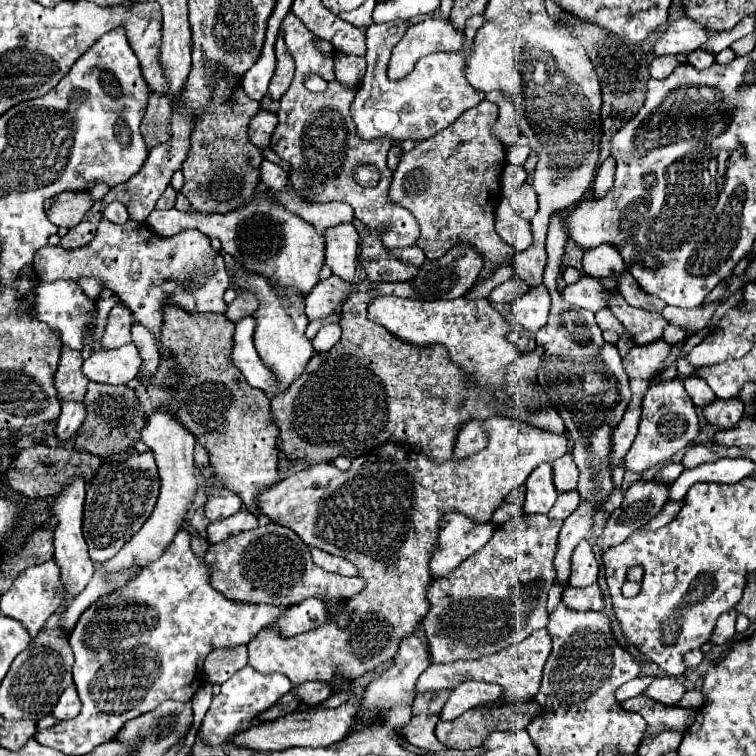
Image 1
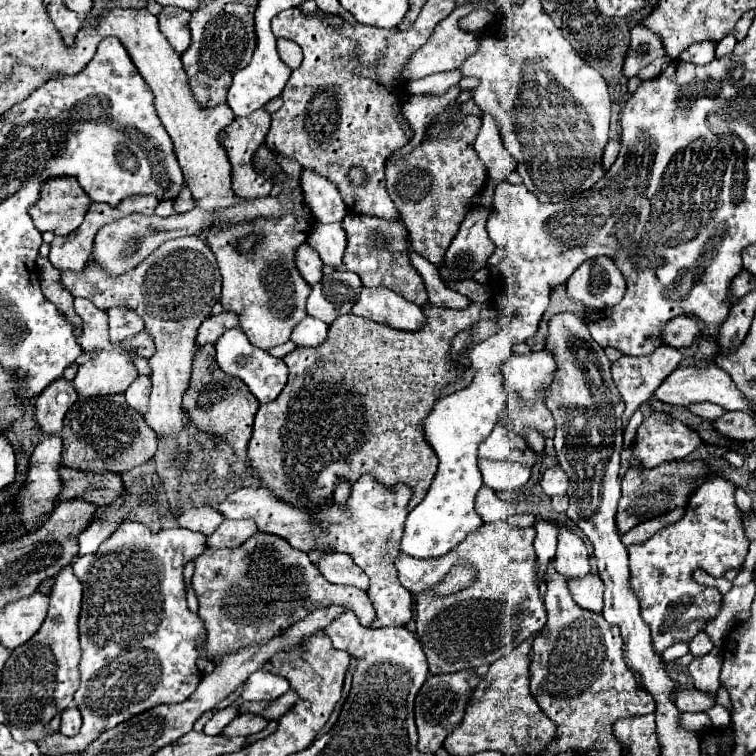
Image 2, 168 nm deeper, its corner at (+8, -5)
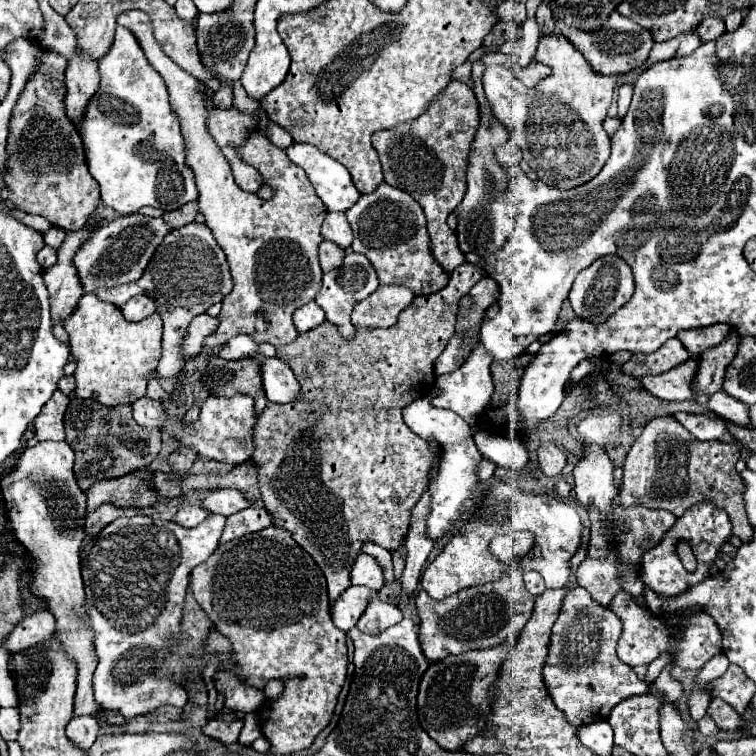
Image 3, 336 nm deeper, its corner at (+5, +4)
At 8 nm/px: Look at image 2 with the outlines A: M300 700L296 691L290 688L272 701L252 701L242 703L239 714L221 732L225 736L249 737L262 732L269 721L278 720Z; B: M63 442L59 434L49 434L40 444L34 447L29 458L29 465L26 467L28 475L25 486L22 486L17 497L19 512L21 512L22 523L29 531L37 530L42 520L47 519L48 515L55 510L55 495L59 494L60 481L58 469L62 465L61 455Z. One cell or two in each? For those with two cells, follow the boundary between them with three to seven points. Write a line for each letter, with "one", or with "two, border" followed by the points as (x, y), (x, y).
A: two, border (239, 713), (258, 713), (263, 715), (268, 721)
B: one

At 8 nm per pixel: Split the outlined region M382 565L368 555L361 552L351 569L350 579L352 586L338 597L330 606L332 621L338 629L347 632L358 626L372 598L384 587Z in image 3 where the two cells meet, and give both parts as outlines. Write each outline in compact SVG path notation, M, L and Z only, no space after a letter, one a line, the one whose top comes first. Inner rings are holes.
M361 552L351 569L350 579L352 586L364 586L380 591L384 587L382 565L368 555Z
M349 586L330 606L332 621L338 629L347 632L358 626L372 598L377 596L377 590L364 586Z

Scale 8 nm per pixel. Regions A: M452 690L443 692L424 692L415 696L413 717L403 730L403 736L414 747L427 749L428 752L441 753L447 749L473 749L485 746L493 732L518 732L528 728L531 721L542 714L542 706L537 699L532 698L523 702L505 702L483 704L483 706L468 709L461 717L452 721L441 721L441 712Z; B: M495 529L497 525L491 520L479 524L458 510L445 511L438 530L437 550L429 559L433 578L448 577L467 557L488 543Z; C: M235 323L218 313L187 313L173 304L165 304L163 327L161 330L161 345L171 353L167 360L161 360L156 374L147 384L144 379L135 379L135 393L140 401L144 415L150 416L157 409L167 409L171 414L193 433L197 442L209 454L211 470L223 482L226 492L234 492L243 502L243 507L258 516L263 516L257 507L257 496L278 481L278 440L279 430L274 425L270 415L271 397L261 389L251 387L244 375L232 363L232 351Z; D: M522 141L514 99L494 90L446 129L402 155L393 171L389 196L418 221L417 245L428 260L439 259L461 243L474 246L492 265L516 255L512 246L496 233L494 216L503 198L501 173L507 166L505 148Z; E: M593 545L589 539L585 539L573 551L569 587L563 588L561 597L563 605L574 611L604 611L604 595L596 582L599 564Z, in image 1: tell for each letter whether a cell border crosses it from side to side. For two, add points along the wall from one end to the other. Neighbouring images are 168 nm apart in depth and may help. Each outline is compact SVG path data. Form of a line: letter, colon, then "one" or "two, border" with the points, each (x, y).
A: two, border (440, 719), (435, 724), (434, 733), (435, 737), (447, 748)
B: one
C: one
D: two, border (484, 99), (493, 102), (498, 107), (498, 116), (491, 125), (490, 133), (504, 148)
E: two, border (596, 584), (581, 587), (569, 586)

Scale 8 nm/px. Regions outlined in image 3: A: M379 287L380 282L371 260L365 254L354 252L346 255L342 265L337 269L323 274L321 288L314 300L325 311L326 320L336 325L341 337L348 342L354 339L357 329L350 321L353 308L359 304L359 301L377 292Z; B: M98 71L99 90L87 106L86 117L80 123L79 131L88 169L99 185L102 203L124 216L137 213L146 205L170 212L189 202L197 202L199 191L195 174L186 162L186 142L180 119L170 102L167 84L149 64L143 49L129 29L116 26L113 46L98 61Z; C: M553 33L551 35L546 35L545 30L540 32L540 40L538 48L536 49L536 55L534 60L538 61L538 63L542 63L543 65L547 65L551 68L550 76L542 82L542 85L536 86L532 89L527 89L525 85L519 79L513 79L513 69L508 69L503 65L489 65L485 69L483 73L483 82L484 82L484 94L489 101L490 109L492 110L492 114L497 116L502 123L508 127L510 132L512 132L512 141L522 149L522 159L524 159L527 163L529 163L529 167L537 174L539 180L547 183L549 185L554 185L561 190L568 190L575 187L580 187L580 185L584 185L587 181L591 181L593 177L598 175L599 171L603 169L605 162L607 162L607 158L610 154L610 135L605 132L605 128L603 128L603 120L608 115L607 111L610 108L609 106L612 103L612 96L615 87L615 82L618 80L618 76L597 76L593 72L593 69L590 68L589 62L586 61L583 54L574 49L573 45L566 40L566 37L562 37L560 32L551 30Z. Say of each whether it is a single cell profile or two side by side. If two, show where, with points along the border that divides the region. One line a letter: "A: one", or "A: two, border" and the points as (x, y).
A: one
B: one
C: one

